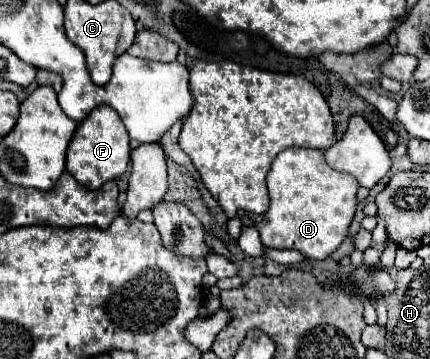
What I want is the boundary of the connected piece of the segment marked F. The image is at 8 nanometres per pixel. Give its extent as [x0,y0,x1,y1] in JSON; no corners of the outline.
[66,107,130,189]

